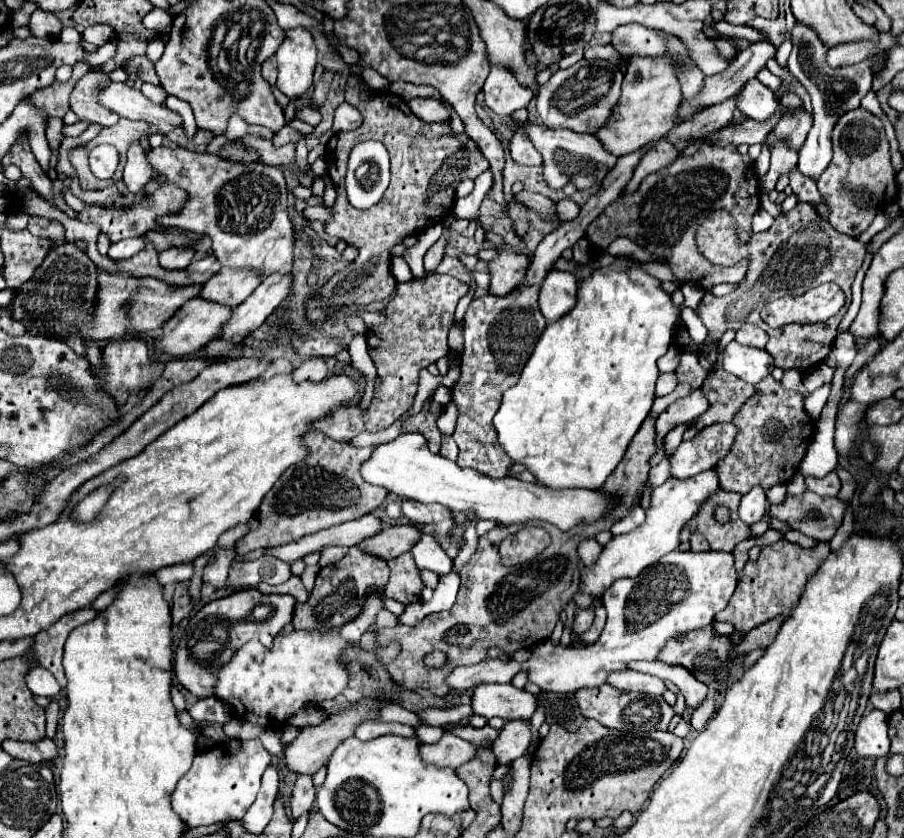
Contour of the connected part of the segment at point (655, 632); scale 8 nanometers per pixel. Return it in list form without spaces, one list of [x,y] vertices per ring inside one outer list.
[[[672,551],[666,553],[656,565],[650,565],[634,579],[616,581],[602,595],[602,603],[608,611],[606,629],[600,639],[588,647],[562,647],[554,645],[550,639],[532,647],[528,661],[502,661],[484,659],[470,667],[456,667],[446,685],[454,701],[446,701],[444,707],[460,705],[458,699],[474,685],[480,683],[510,683],[510,679],[526,671],[528,681],[536,683],[540,689],[554,693],[574,693],[582,687],[604,685],[610,671],[626,669],[628,661],[644,659],[656,661],[656,655],[666,645],[668,639],[682,635],[684,631],[706,627],[714,621],[714,615],[722,611],[734,589],[736,589],[736,569],[732,553],[724,551]]]

